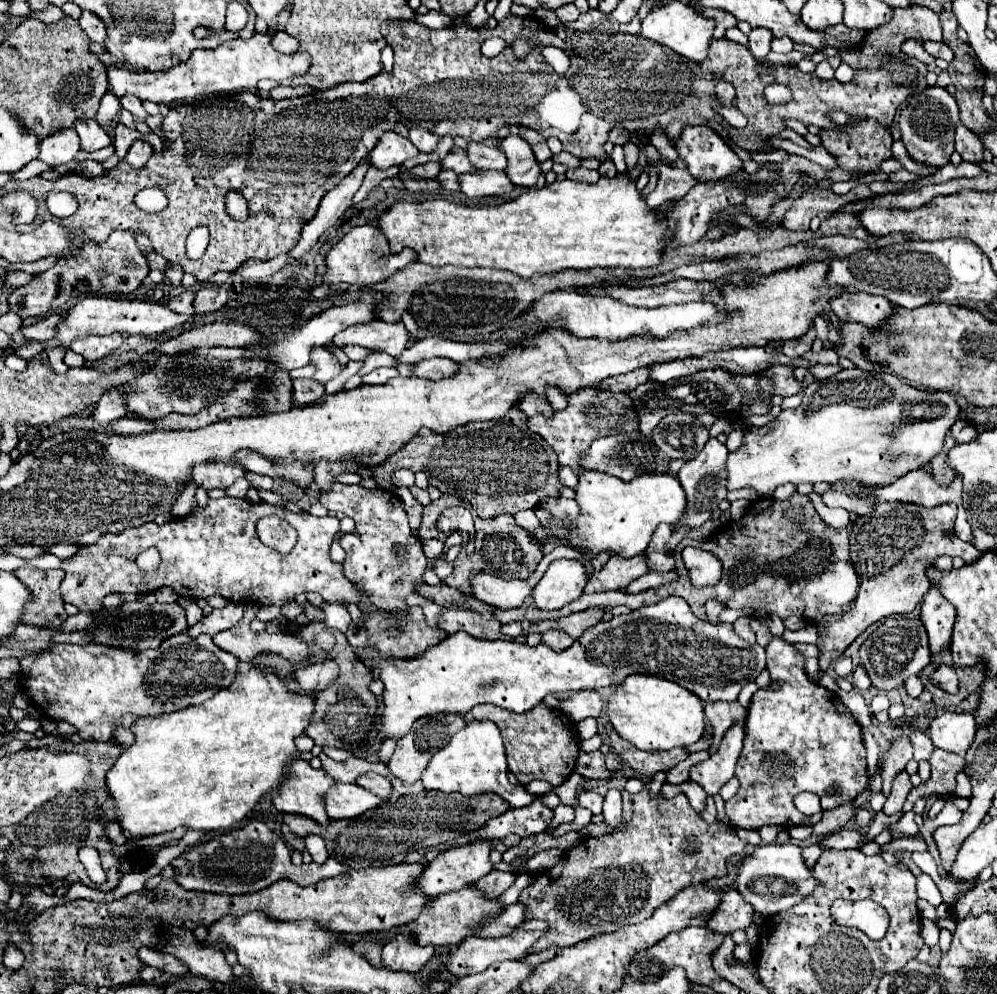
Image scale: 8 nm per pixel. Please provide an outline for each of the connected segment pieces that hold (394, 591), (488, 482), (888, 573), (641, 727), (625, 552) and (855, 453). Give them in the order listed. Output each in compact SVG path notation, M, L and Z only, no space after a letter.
M335 484L331 490L321 492L319 502L339 516L355 520L355 530L343 534L339 544L347 552L343 560L343 574L381 610L405 610L405 598L413 594L413 586L423 584L427 558L421 540L409 530L407 514L395 492L367 490L359 484Z
M519 408L509 410L501 420L465 424L447 434L419 430L415 438L391 454L383 464L375 466L371 474L381 488L389 488L391 474L399 468L425 472L429 484L443 494L453 494L469 502L481 518L517 514L525 508L533 508L541 498L557 496L561 488L557 478L557 454L553 454L553 448L539 434L527 428L527 416L521 414Z
M881 502L873 514L857 520L849 534L849 550L851 562L861 580L859 596L849 612L827 620L823 626L817 626L819 668L824 671L819 682L821 686L834 693L839 690L835 680L827 674L827 669L865 628L891 614L909 614L917 604L921 604L923 596L929 592L925 570L935 562L937 556L961 556L966 564L981 556L973 544L949 534L955 514L957 504L941 504L933 510L921 510L921 506L907 506L905 502Z
M631 674L607 698L607 718L615 732L639 750L671 750L697 742L705 732L703 702L685 688L657 676Z
M581 472L577 476L577 520L573 522L573 526L567 526L563 520L553 518L549 526L539 526L535 532L531 532L535 542L545 544L547 538L555 536L561 540L561 544L579 548L589 558L595 558L601 552L615 552L623 558L633 558L645 552L653 530L661 522L673 524L679 518L681 510L685 510L685 492L681 490L681 484L677 484L677 478L671 474L643 474L629 484L601 472Z
M849 368L807 386L803 402L793 410L783 410L763 428L747 430L743 444L727 456L727 490L753 488L759 496L773 496L781 484L817 484L837 480L861 480L865 484L887 486L909 470L929 464L943 452L943 440L959 418L959 404L951 392L925 392L903 384L889 372Z

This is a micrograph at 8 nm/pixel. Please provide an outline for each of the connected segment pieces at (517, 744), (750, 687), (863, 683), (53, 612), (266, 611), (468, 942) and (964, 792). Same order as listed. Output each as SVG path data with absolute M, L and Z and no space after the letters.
M539 702L533 710L515 714L493 704L481 704L471 710L471 716L475 720L491 720L497 724L505 744L508 770L515 774L517 782L523 782L527 786L531 780L545 780L553 788L557 788L575 770L575 760L579 754L579 734L575 722L569 722L569 718L561 714L561 710L549 708Z
M748 682L741 690L738 701L745 708L749 707L749 702L751 701L752 695L758 690L758 686L755 682Z
M861 664L853 670L853 686L857 690L867 690L871 686L871 680L869 680L869 676L867 676L867 672L865 672L865 668Z
M21 566L13 574L31 592L31 602L26 604L21 624L53 630L61 628L67 618L60 595L60 584L65 574L61 574L61 570L37 570L31 566Z
M261 606L257 612L257 618L261 622L271 622L271 620L279 618L279 606Z
M529 920L529 922L521 922L521 926L517 926L517 930L509 932L507 936L499 936L499 938L469 936L461 944L457 944L455 950L449 952L449 962L445 964L445 970L455 978L463 978L463 976L471 976L471 974L479 974L479 972L487 970L493 962L521 960L523 956L529 954L529 946L533 946L533 942L537 942L537 938L541 938L541 934L545 934L545 930L547 930L545 922Z
M959 772L959 774L957 774L957 788L955 788L955 794L961 796L961 798L971 798L971 784L967 782L965 772Z

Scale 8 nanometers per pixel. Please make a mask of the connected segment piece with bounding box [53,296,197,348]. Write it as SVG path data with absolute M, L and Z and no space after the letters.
M89 296L79 300L65 318L57 324L57 334L53 338L55 346L69 348L73 340L85 338L89 334L95 336L107 336L113 332L127 332L127 334L141 334L141 336L151 336L151 334L163 334L175 326L189 326L197 316L181 316L171 312L165 304L161 302L141 302L141 300L115 300L115 298L99 298L99 296Z

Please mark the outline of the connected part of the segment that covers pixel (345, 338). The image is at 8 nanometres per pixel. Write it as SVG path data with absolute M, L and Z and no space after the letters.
M369 320L365 324L355 324L343 330L333 338L333 344L339 348L347 344L359 344L375 352L387 352L391 356L399 356L407 346L407 340L409 340L409 332L401 320L393 324L381 320Z

